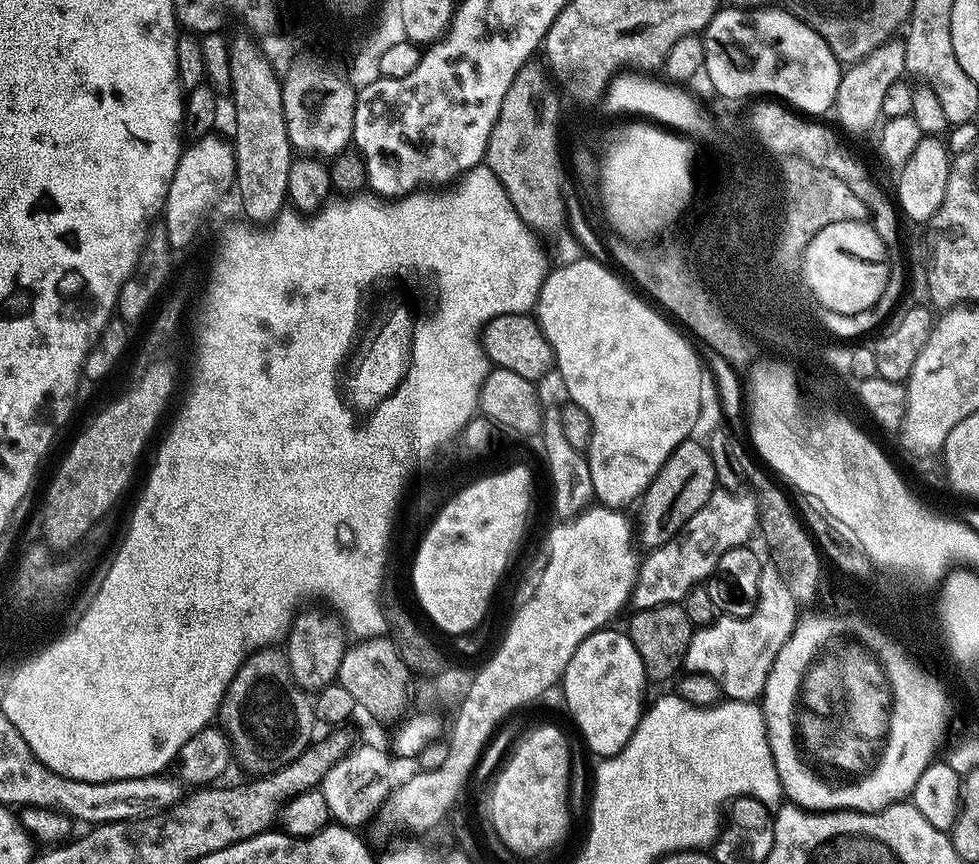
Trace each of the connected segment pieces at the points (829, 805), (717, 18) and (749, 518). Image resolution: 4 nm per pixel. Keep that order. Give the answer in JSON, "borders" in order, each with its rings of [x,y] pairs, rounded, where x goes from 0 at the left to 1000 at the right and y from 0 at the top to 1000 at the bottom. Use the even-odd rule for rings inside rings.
{"borders":[[[[812,727],[809,731],[813,741],[805,741],[803,748],[795,757],[787,780],[782,785],[780,804],[778,807],[778,823],[780,826],[780,840],[784,846],[784,862],[791,877],[791,887],[795,891],[795,900],[800,920],[808,929],[813,931],[826,940],[900,940],[910,931],[923,928],[931,922],[938,900],[942,900],[942,891],[953,883],[948,870],[940,870],[940,866],[948,866],[948,861],[927,861],[927,866],[919,866],[915,861],[915,875],[919,880],[895,880],[895,884],[883,884],[883,889],[891,889],[887,898],[883,898],[883,917],[850,917],[846,907],[834,907],[834,898],[829,894],[821,894],[821,880],[813,880],[813,866],[809,866],[809,833],[805,833],[805,806],[813,801],[813,782],[817,782],[817,769],[813,769],[813,778],[805,778],[809,773],[809,755],[813,755],[813,745],[817,745],[817,755],[821,759],[829,759],[825,750],[821,750],[821,736]],[[932,870],[932,875],[927,875]]],[[[736,8],[720,32],[719,78],[721,93],[736,104],[737,111],[782,109],[797,115],[823,134],[848,130],[861,87],[861,78],[838,39],[820,27],[804,10],[795,8],[754,9]]],[[[732,563],[721,576],[721,586],[704,600],[684,625],[665,635],[662,645],[652,653],[652,670],[646,679],[644,696],[647,705],[653,706],[673,699],[693,699],[707,681],[716,679],[733,655],[733,646],[742,637],[759,634],[773,615],[774,596],[772,580],[767,573],[751,574],[751,568]]]]}

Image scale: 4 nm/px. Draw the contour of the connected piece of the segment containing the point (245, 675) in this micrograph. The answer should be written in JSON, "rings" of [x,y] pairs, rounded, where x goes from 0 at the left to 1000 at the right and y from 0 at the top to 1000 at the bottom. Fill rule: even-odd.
{"rings":[[[281,749],[268,750],[249,763],[249,769],[239,780],[235,794],[231,799],[229,810],[225,815],[223,838],[233,853],[236,874],[250,889],[257,900],[269,900],[278,894],[288,891],[296,882],[300,882],[315,867],[321,855],[321,815],[309,796],[303,794],[294,770],[294,760]]]}

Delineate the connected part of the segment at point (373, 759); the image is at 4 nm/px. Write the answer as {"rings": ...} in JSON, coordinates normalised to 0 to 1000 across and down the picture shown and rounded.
{"rings":[[[380,861],[361,865],[344,884],[337,887],[337,896],[328,905],[326,917],[333,924],[335,943],[344,954],[361,961],[371,959],[371,954],[384,944],[388,935],[400,919],[402,902],[400,903],[401,876],[383,866]]]}

